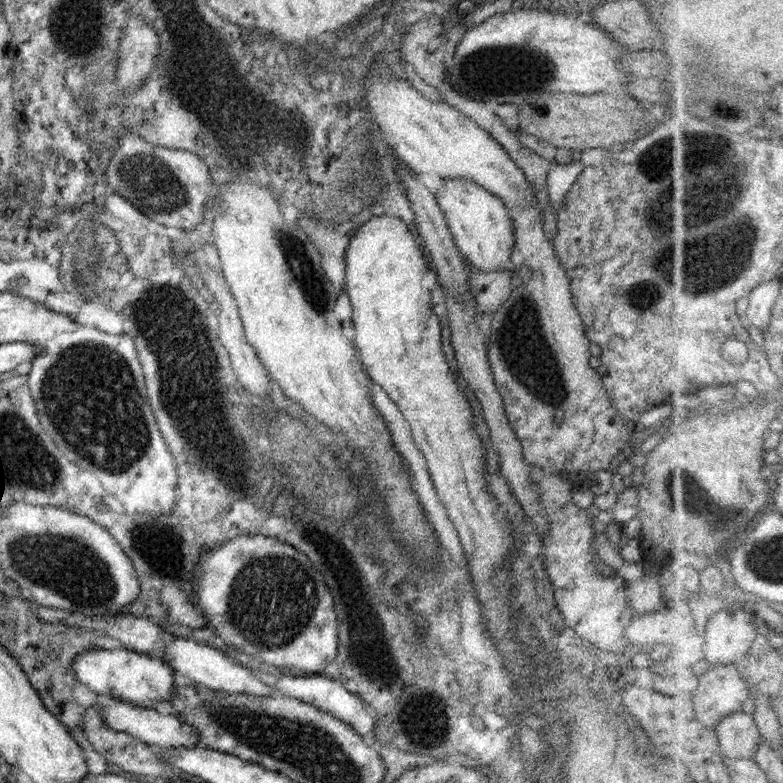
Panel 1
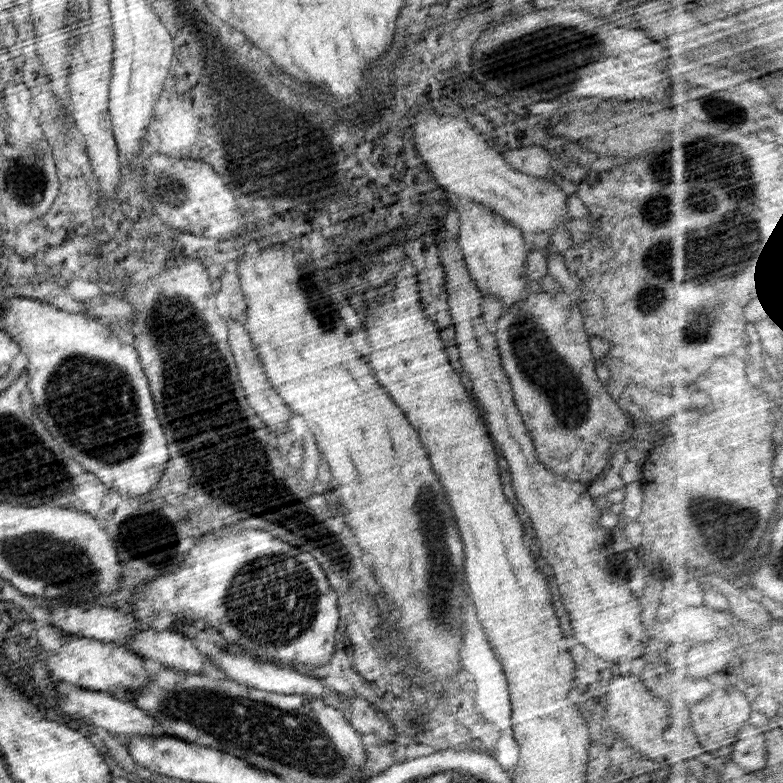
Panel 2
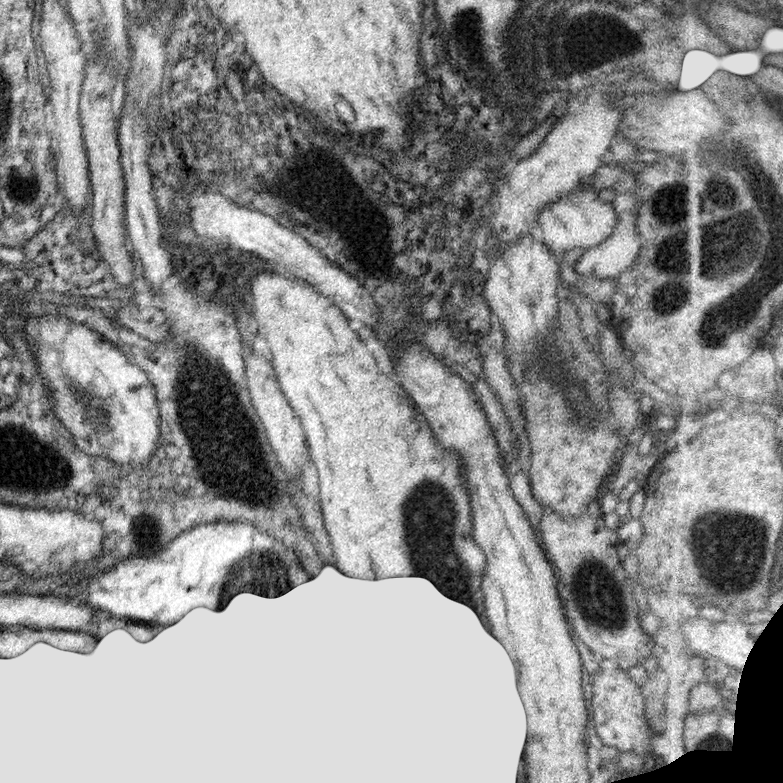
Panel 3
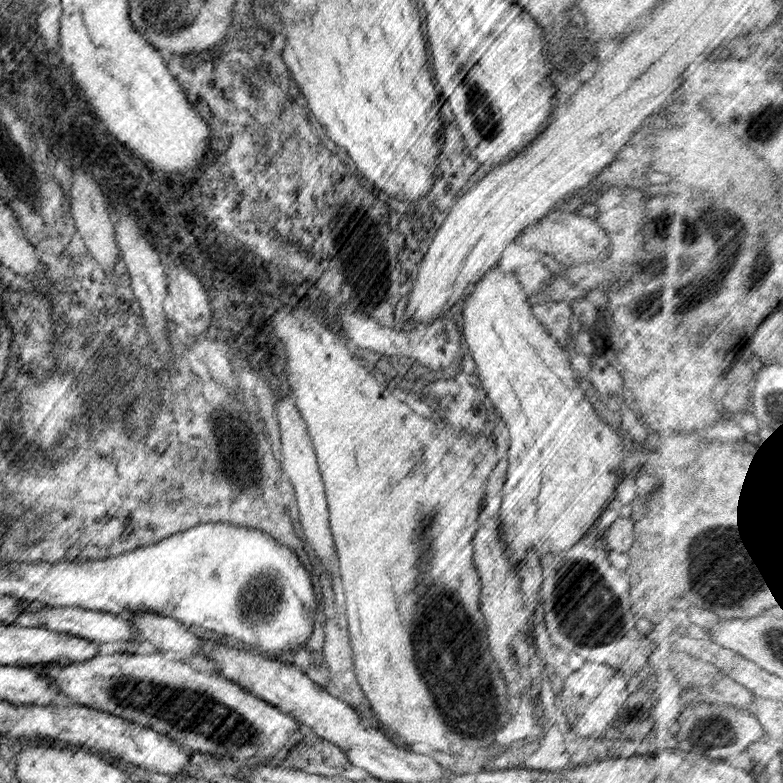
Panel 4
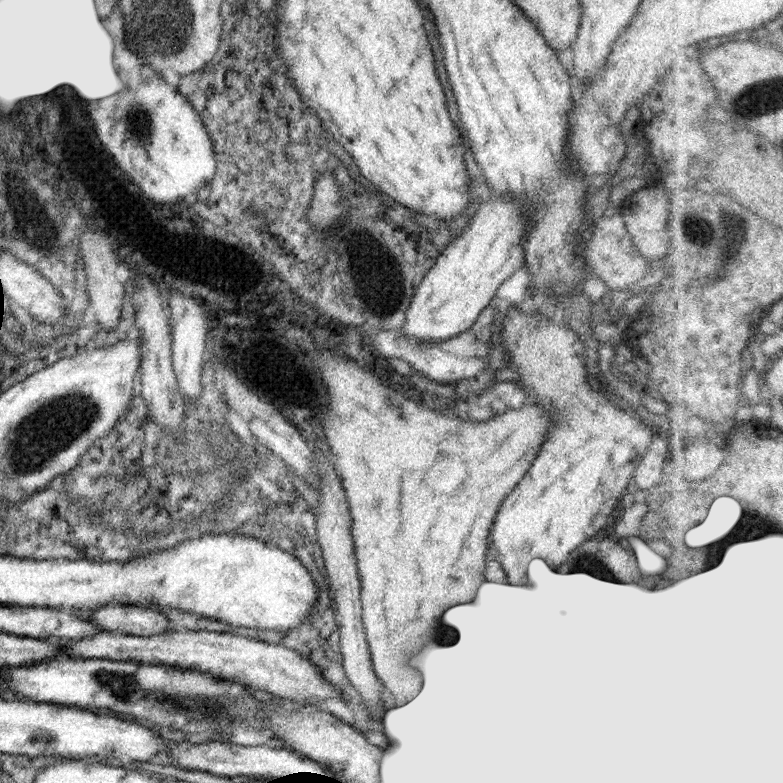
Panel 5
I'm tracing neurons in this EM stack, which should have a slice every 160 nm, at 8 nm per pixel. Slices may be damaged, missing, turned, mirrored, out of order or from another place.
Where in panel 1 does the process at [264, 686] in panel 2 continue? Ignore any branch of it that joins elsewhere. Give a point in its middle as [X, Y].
[334, 696]

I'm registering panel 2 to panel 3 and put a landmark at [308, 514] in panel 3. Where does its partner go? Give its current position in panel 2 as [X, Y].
[324, 523]

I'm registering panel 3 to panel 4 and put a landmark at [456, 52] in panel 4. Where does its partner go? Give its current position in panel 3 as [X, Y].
[464, 38]

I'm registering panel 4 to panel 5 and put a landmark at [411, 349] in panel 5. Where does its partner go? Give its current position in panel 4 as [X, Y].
[400, 352]

